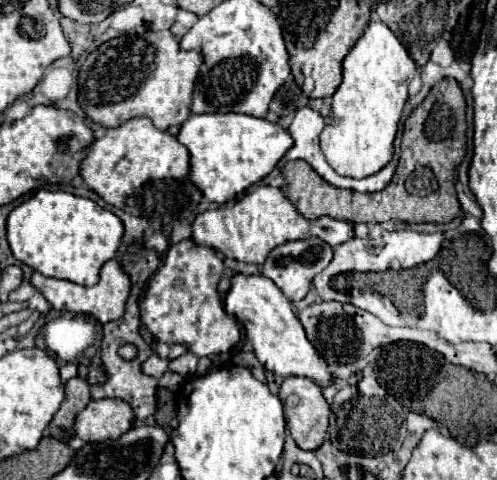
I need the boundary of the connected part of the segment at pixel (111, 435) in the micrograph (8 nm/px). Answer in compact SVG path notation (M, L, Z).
M120 398L90 400L76 416L76 436L84 442L116 440L134 424L132 406Z

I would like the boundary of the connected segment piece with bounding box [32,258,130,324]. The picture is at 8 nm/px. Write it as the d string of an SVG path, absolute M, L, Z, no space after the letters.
M116 258L108 260L102 266L100 282L96 286L80 286L80 284L74 284L70 280L46 278L40 272L34 272L32 284L40 288L40 292L52 304L54 310L74 312L74 314L88 314L88 316L94 316L102 324L112 322L112 320L118 320L124 314L124 306L126 306L126 300L130 296L130 278L128 278L128 274L124 272L124 268L120 266L120 262Z

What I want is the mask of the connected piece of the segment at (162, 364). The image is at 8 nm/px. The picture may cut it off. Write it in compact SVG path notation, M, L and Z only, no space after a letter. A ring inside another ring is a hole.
M156 354L148 356L148 360L142 362L142 366L140 366L140 370L142 370L146 376L154 376L154 378L160 378L160 376L166 372L166 368L168 368L168 360L162 360L162 358L156 356Z

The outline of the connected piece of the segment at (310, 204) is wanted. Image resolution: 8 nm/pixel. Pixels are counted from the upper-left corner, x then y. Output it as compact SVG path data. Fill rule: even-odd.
M444 78L438 82L426 100L410 114L404 124L402 154L396 176L384 192L360 194L354 190L342 190L320 178L314 168L304 160L286 162L282 174L286 178L284 194L298 208L298 212L308 218L330 216L346 222L390 222L402 220L410 224L418 222L452 222L460 212L460 202L456 196L456 168L466 156L466 100L460 84L454 78Z

